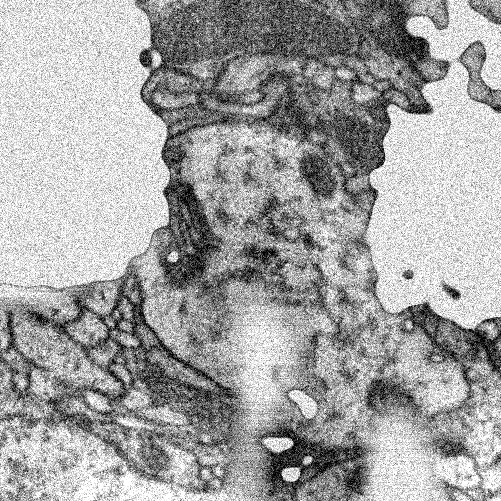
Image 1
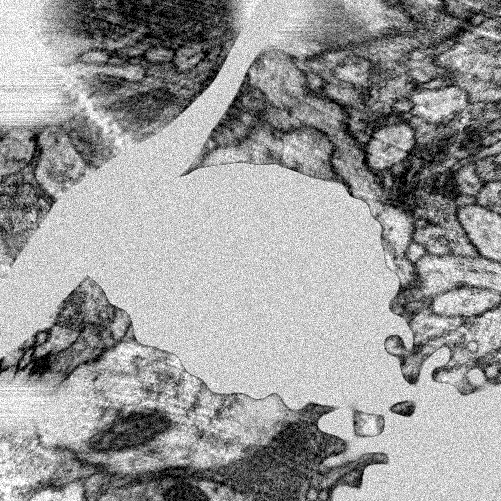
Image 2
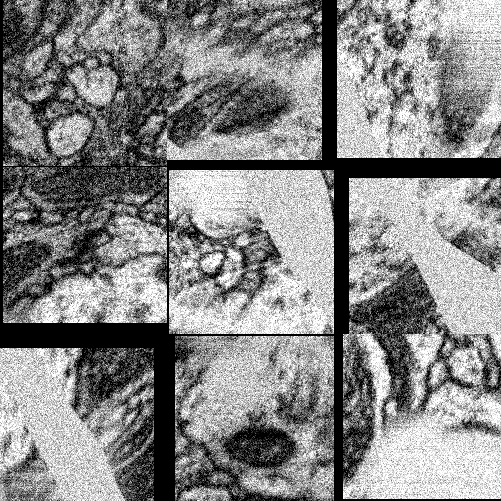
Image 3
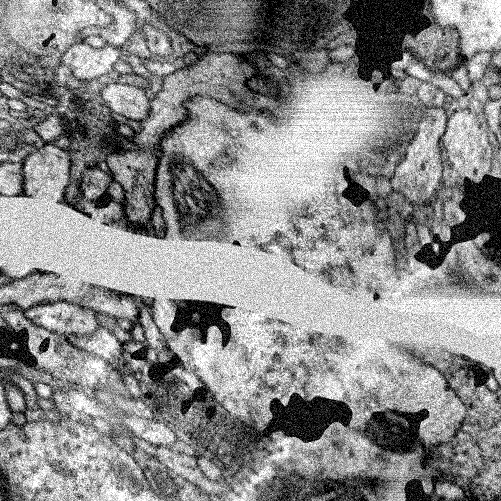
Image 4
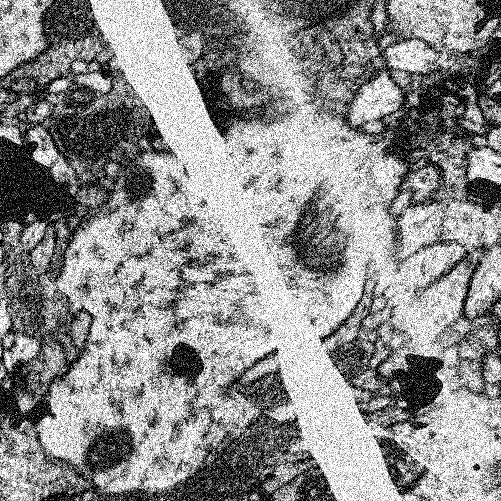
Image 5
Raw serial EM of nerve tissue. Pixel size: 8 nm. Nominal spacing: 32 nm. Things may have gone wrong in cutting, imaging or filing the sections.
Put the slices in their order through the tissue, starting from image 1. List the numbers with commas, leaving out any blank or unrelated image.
1, 5, 2, 4, 3

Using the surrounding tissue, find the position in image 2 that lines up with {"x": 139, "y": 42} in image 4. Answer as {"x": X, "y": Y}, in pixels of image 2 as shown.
{"x": 385, "y": 73}

